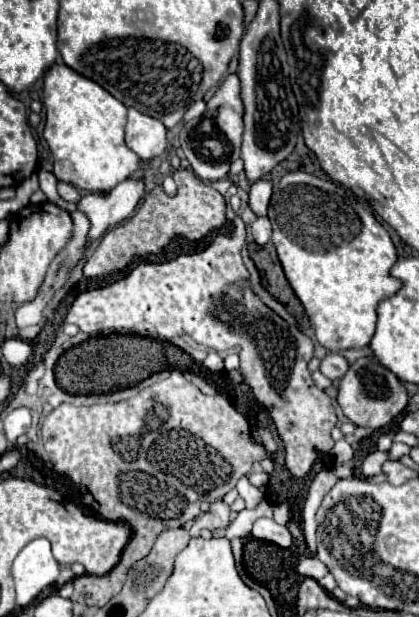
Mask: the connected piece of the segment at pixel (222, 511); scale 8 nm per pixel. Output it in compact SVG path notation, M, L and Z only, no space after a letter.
M218 500L218 502L210 504L210 510L206 514L200 514L194 520L194 524L190 528L190 534L196 538L196 536L200 536L202 530L212 530L214 532L218 528L226 528L228 522L230 522L230 508L222 500Z

